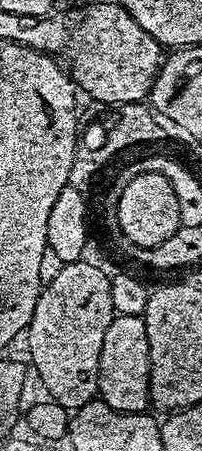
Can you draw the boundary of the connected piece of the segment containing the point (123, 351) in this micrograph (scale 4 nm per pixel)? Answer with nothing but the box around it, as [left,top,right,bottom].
[97,316,150,413]

